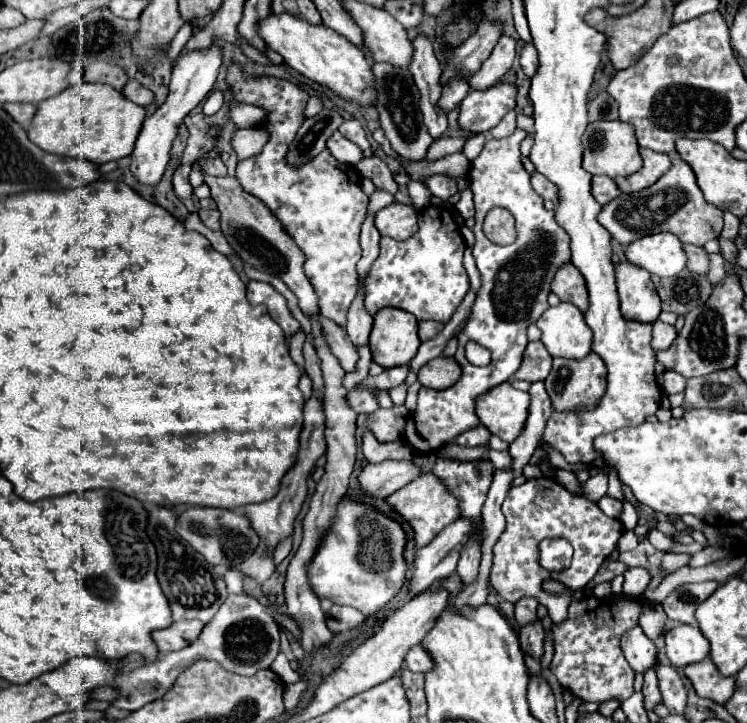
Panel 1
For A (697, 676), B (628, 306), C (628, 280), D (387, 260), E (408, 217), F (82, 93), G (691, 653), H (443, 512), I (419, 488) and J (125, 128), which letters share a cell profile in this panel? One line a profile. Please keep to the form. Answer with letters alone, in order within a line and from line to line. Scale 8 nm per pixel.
A
B C
D
E
F J
G
H I

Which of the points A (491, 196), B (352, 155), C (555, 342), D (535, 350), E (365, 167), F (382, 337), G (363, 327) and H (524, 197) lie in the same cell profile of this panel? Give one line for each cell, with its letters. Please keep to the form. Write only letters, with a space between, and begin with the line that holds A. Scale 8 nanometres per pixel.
A H
B
C
D
E
F
G

